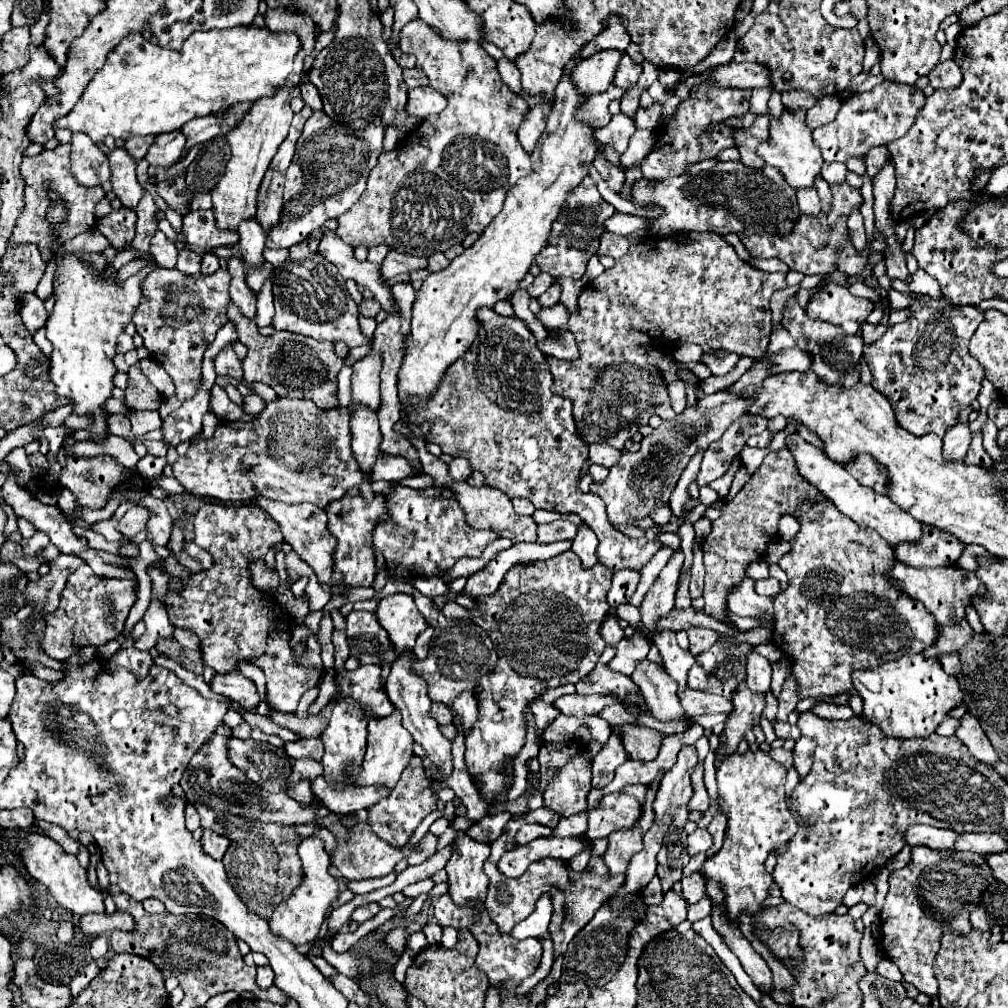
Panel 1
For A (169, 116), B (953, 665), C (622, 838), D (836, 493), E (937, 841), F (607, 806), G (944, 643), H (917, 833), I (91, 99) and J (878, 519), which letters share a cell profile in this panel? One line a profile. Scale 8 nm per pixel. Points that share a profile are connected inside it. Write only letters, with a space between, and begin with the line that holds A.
A I
B
C
D J
E H
F
G

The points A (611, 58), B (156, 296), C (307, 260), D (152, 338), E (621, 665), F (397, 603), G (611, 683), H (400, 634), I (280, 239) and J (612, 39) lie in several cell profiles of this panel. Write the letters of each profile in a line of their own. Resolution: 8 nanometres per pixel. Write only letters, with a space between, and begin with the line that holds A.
A
B D
C
E
F H
G
I
J

